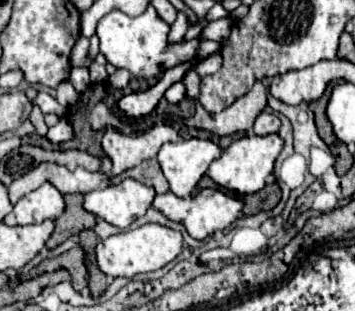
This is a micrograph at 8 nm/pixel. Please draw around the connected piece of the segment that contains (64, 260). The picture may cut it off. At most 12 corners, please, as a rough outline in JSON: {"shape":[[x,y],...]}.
{"shape":[[82,247],[44,259],[22,279],[66,269],[74,287],[88,283]]}

